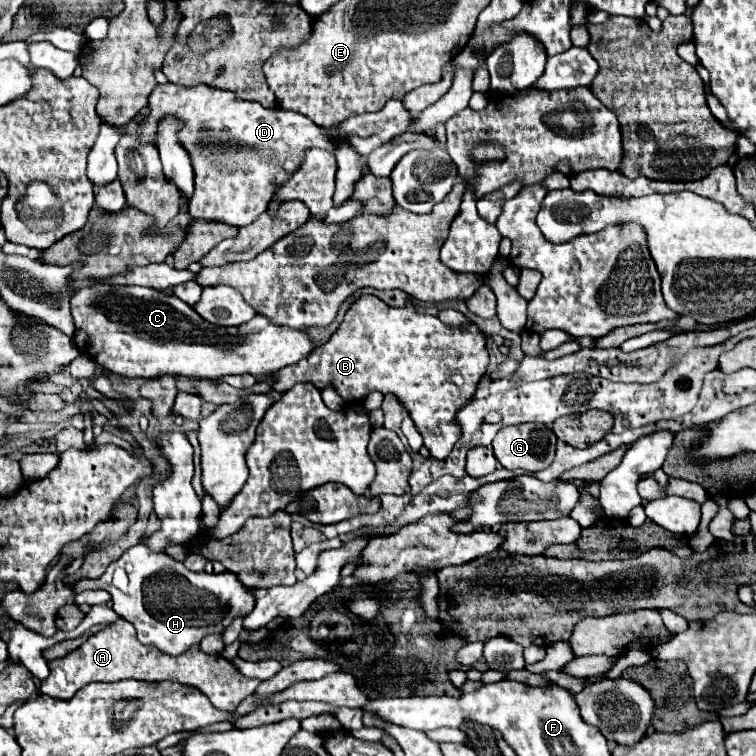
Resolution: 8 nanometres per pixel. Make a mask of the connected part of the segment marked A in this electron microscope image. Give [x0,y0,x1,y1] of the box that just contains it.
[41,618,259,712]

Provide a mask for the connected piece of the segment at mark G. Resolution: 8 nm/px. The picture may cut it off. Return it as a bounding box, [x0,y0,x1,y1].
[491,424,555,474]

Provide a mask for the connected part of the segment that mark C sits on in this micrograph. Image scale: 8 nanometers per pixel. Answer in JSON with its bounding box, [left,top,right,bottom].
[71,282,315,380]

